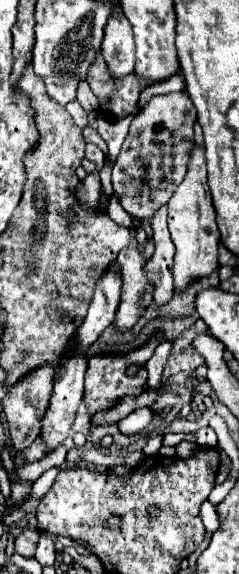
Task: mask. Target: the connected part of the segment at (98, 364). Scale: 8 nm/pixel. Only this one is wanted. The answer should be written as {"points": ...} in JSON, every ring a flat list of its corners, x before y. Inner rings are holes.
{"points":[[155,336,147,346,127,354,127,356,93,356,89,360,89,368,85,372,85,396,83,402,87,406,87,410,91,414,95,412,103,412,109,410,111,406,115,406,119,402,119,398,131,394,131,396,139,396,143,392,143,386,147,384,147,370,145,364,151,358,151,354,155,352,157,344,161,342,161,336],[129,366,137,366,137,374,135,376,127,376,127,368]]}

